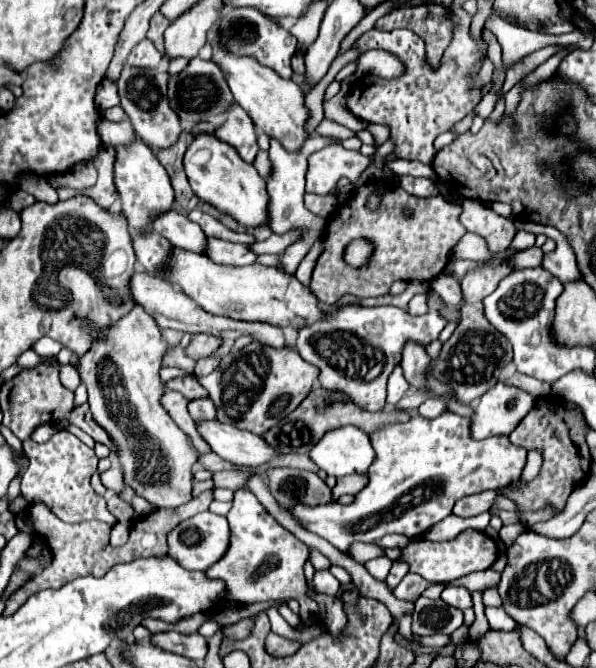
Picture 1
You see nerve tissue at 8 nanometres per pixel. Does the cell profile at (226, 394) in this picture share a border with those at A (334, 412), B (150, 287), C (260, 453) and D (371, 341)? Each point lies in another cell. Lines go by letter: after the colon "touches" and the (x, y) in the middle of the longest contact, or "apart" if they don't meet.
A: touches (292, 411)
B: touches (269, 345)
C: touches (238, 427)
D: touches (308, 362)

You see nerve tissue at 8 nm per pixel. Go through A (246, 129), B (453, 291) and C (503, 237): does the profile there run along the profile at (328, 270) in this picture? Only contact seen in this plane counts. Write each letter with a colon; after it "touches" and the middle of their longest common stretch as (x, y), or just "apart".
A: apart
B: touches (437, 275)
C: touches (460, 215)

